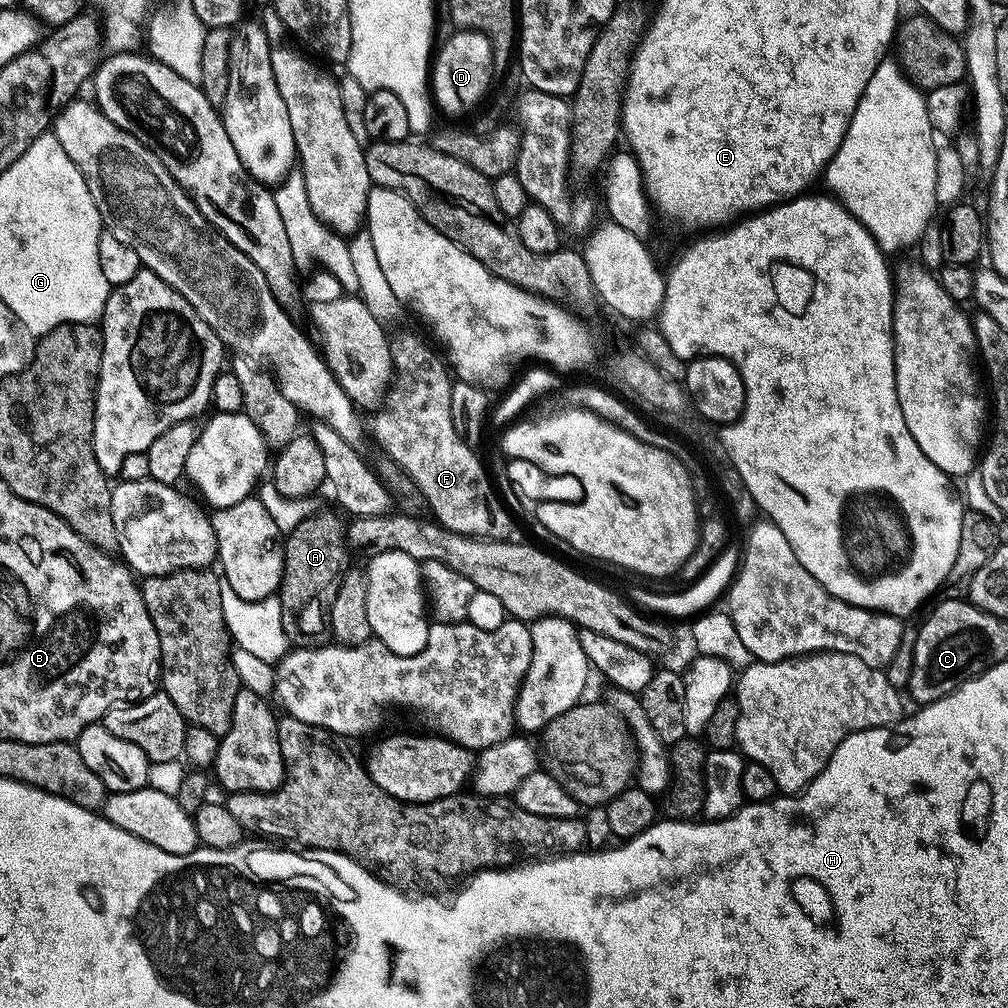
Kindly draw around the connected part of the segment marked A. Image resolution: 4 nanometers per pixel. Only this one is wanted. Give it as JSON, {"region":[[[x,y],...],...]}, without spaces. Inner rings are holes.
{"region":[[[316,510],[283,537],[284,573],[278,589],[282,626],[289,641],[301,648],[329,643],[328,611],[338,594],[344,573],[349,571],[349,549],[343,538],[345,525],[332,512]]]}

